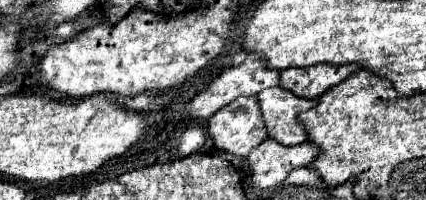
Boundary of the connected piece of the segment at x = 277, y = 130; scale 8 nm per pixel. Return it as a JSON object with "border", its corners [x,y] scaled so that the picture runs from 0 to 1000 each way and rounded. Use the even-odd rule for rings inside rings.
{"border":[[[648,430],[606,470],[610,540],[624,600],[629,680],[657,720],[690,730],[723,700],[718,640],[700,610],[700,570],[742,530],[742,500],[690,480],[681,450]]]}

